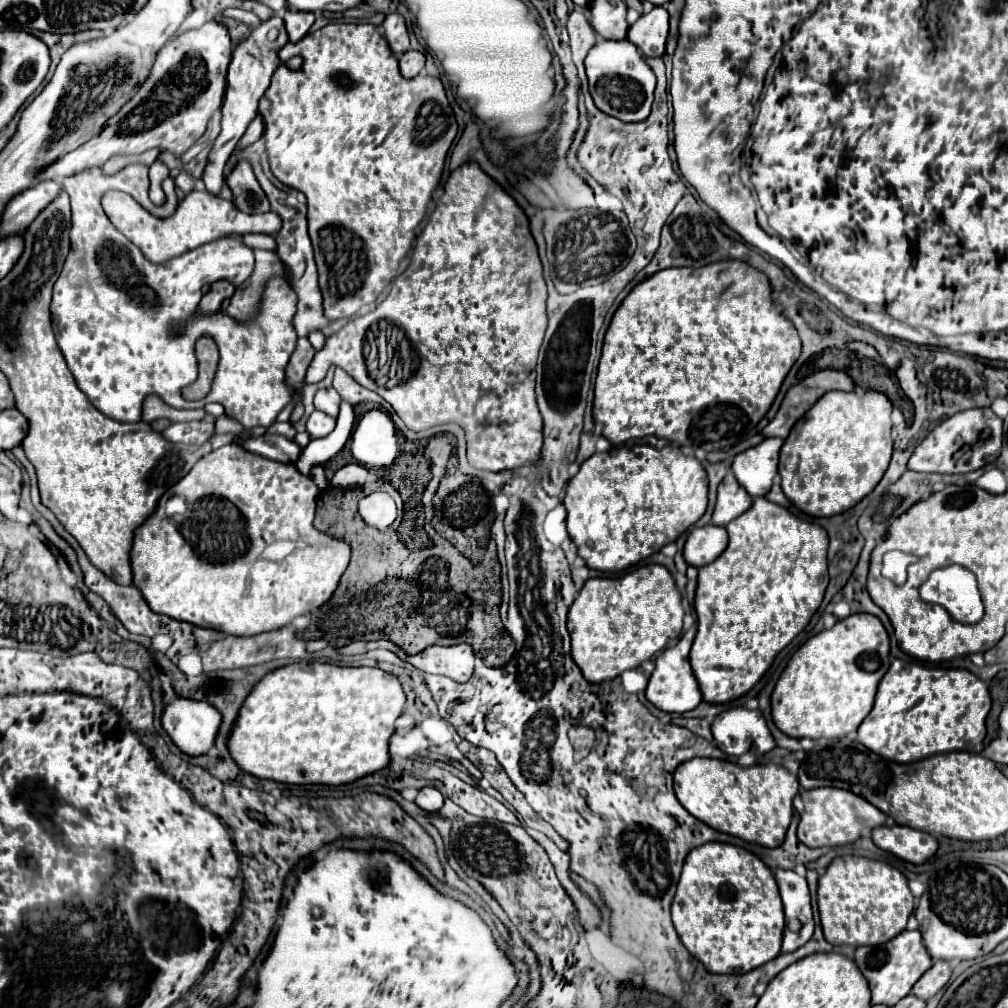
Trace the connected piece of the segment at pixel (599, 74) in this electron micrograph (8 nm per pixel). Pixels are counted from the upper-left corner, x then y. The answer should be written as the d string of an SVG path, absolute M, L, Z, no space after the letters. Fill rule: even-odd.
M598 39L598 43L586 55L586 75L594 103L606 115L612 115L622 121L644 121L650 115L656 77L642 59L642 55L638 53L636 45L630 43L628 39L624 41Z

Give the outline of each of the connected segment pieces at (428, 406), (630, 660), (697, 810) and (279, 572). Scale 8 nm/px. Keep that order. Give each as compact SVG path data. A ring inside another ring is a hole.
M468 161L450 173L450 179L444 185L444 195L438 199L436 209L434 209L428 225L424 227L424 231L416 239L412 261L410 261L408 269L396 277L388 297L376 309L368 311L366 315L360 315L358 319L348 321L338 333L330 335L326 339L324 347L320 351L316 351L316 355L308 367L306 383L316 383L316 381L324 379L324 375L327 374L332 365L342 367L360 385L376 391L382 399L386 399L394 407L398 417L406 423L406 427L412 431L424 431L424 429L430 429L432 425L442 425L442 423L458 423L460 427L464 427L466 441L468 441L468 461L476 469L502 471L502 469L520 467L524 463L532 463L538 459L540 443L542 443L542 417L540 417L540 411L536 405L536 373L534 373L534 369L536 369L538 349L540 349L540 343L542 343L546 327L548 327L546 297L548 297L548 293L546 293L546 281L542 277L542 263L538 257L538 247L536 247L536 241L532 237L530 221L528 221L526 213L490 175L486 175L480 169L480 165L476 161ZM378 321L382 321L382 331L384 331L384 353L380 353L380 359L378 359L382 375L372 375L368 371L368 363L364 363L364 339L366 339L370 327L376 325Z
M644 565L616 579L588 579L568 611L572 659L588 683L612 681L628 669L638 669L656 651L662 651L670 639L676 639L682 631L682 619L682 595L664 565Z
M696 757L680 763L674 771L674 791L690 815L716 831L764 847L778 847L792 821L792 799L798 791L798 779L778 763L740 767L722 759Z
M228 443L206 453L184 479L166 491L158 509L136 533L136 543L132 547L136 587L144 593L152 611L236 637L278 631L296 617L318 611L332 599L352 555L352 549L344 539L322 533L312 525L319 494L318 485L310 477L298 473L292 463L286 465L266 459L246 451L238 443ZM174 495L186 497L186 503L192 509L192 533L188 533L188 537L164 511L168 499ZM298 541L302 547L294 547Z

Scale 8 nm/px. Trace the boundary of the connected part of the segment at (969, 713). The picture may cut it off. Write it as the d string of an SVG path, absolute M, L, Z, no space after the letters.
M896 659L878 685L872 711L858 727L858 741L896 763L912 763L948 751L982 753L988 711L988 685L974 673L966 669L932 669Z

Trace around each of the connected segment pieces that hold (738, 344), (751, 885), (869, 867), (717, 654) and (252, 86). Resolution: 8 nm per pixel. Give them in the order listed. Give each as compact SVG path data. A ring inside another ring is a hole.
M718 261L702 269L664 269L644 279L642 283L638 283L630 291L630 295L622 301L622 305L616 309L610 321L610 327L606 331L606 337L604 337L602 357L600 357L598 375L594 383L594 405L592 405L592 417L594 417L594 423L602 425L602 437L606 437L612 445L624 445L628 439L640 439L640 437L654 435L654 437L664 437L684 447L692 447L692 449L702 447L704 451L728 449L736 445L740 439L744 439L758 425L758 421L766 415L774 397L780 391L784 377L788 375L790 367L800 355L798 333L792 327L792 323L788 323L782 317L782 313L776 311L776 305L770 295L772 295L772 289L770 289L766 275L756 271L744 261Z
M704 843L686 855L678 891L672 901L672 923L682 945L710 973L746 973L780 953L784 911L772 871L754 855L738 845Z
M842 855L818 879L818 911L824 937L834 947L880 945L906 929L906 921L914 911L914 895L896 867L858 855Z
M756 497L752 507L726 525L730 543L726 551L698 571L696 615L698 633L690 651L690 665L698 679L702 699L708 703L726 703L750 691L780 649L784 649L818 611L828 587L828 533L824 527L796 517L786 507Z
M272 17L264 23L260 23L246 41L238 43L232 63L228 67L228 79L226 79L226 95L224 95L224 105L222 105L222 131L216 137L212 151L208 155L208 163L206 169L202 173L202 181L206 185L206 191L218 195L220 187L224 183L222 177L222 169L224 163L228 161L228 157L232 155L236 143L240 141L240 137L246 133L248 125L252 123L252 119L258 115L258 101L264 95L264 91L270 85L270 77L276 71L276 67L280 65L278 61L278 51L288 43L288 33L284 29L284 21L280 17Z

